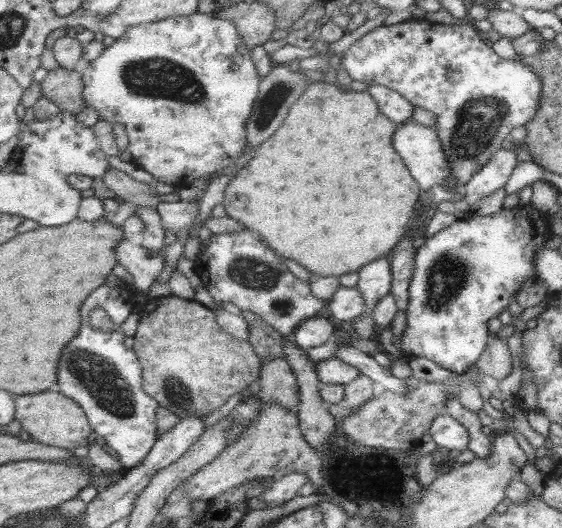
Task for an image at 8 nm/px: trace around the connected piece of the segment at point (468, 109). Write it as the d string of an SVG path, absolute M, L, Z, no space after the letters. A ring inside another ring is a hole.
M404 21L398 24L384 24L378 26L373 30L370 30L368 34L364 34L362 38L356 40L350 45L350 48L343 53L341 58L342 70L348 72L354 80L359 80L365 83L374 83L387 86L392 90L400 93L408 102L411 102L415 107L425 108L436 115L435 128L438 135L442 150L447 156L449 167L451 168L451 176L453 179L451 182L458 186L458 189L462 190L465 184L469 183L469 180L478 172L491 158L494 153L500 150L502 147L502 140L510 136L512 128L525 125L528 121L531 121L535 117L535 112L539 107L540 95L541 95L541 78L539 73L532 70L530 66L526 66L521 60L516 57L515 59L501 59L492 50L491 43L489 43L484 35L482 35L474 25L462 25L462 26L446 26L446 24L438 24L430 21Z

